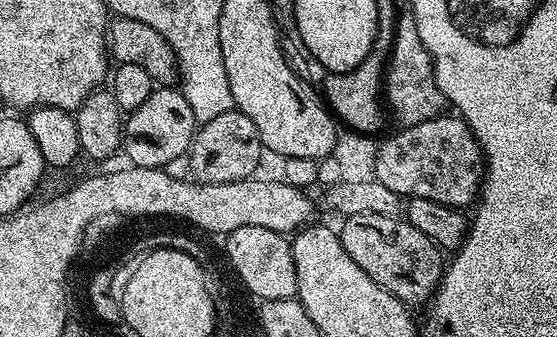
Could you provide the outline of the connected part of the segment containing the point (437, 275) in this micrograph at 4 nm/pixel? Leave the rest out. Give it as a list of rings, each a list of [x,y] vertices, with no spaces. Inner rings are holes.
[[[355,214],[346,217],[342,223],[344,223],[342,228],[339,228],[342,246],[352,261],[381,289],[387,290],[407,306],[426,303],[432,297],[445,269],[445,256],[436,241],[427,238],[421,230],[416,230],[408,220],[399,216]]]

